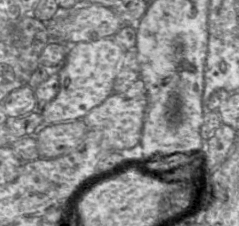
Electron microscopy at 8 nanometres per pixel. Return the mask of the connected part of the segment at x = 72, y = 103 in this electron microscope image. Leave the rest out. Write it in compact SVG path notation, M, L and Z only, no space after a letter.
M113 37L69 45L66 58L57 70L58 93L54 99L39 108L44 125L83 119L109 97L114 92L115 78L124 68L127 51Z

